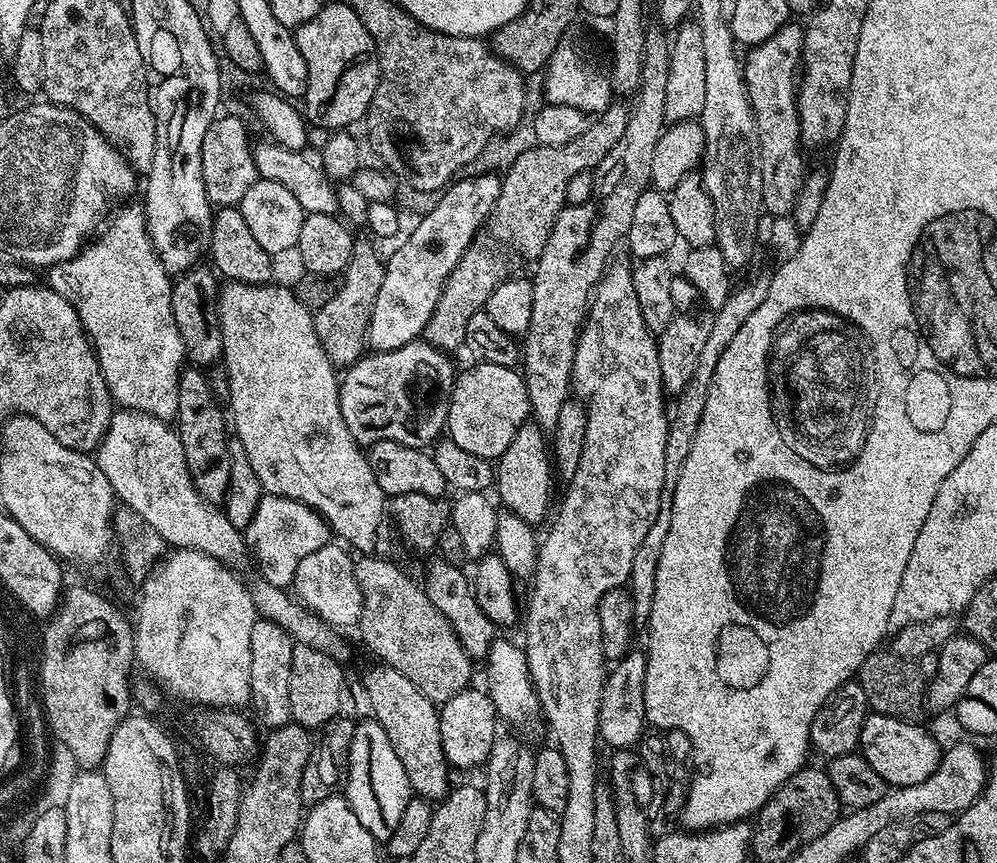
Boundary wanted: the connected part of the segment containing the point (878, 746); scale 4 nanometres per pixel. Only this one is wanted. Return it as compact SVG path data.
M872 712L866 718L860 735L859 755L874 766L876 773L884 779L884 783L894 787L915 786L916 783L930 778L934 770L938 770L938 762L942 755L942 744L939 744L919 723L911 720L890 718L881 712Z

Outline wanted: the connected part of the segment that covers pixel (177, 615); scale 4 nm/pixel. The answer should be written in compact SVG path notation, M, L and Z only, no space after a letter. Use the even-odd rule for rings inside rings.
M178 548L169 551L149 571L148 575L139 585L140 588L140 605L136 608L134 615L134 635L136 638L136 658L135 663L145 668L143 670L169 697L177 696L180 700L189 700L192 706L211 706L214 708L224 708L225 706L242 706L251 701L250 694L250 630L254 630L254 622L258 619L256 607L248 593L248 585L237 573L228 568L218 560L210 558L210 554L202 554L198 550L189 548Z

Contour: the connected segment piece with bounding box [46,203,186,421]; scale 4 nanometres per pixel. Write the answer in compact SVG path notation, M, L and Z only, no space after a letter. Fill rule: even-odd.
M139 203L131 204L124 206L129 208L121 207L121 212L116 217L113 215L99 229L95 239L85 243L75 256L60 264L51 265L47 269L46 284L58 294L62 294L62 298L66 298L70 306L74 306L84 333L92 341L92 348L96 351L113 401L121 409L145 412L160 420L171 421L178 410L178 378L186 360L184 343L178 334L172 309L174 280L162 266L150 242L143 207Z

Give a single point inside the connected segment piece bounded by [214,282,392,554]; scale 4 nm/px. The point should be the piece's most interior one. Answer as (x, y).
(285, 396)

